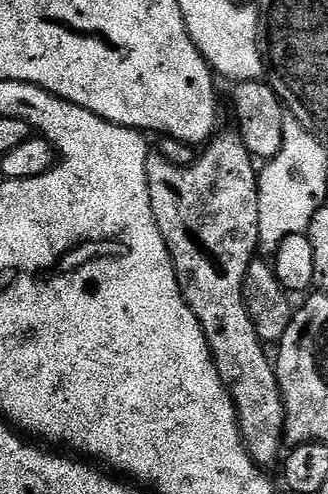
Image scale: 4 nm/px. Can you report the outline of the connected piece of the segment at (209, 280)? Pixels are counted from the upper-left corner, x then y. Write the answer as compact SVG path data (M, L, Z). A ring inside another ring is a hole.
M233 139L229 151L233 160L229 171L204 171L201 165L181 167L171 164L160 153L150 154L147 161L147 185L151 193L151 213L155 213L155 225L163 233L163 241L169 250L173 268L177 270L177 280L181 286L181 296L185 304L195 313L203 333L207 337L209 352L217 362L217 372L223 385L229 390L233 404L237 406L237 420L241 426L241 436L247 453L262 469L270 469L282 462L285 442L285 406L281 390L277 384L274 364L265 356L266 344L255 333L245 304L245 278L249 266L261 247L259 237L259 189L257 188L258 168L243 141Z

